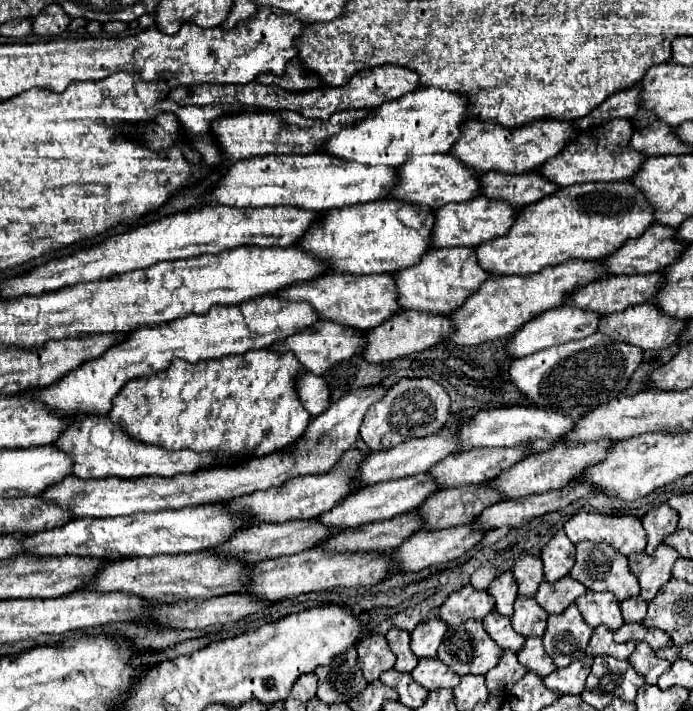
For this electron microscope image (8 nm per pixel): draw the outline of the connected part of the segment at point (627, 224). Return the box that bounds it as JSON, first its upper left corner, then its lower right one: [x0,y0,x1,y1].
[476,182,654,274]

